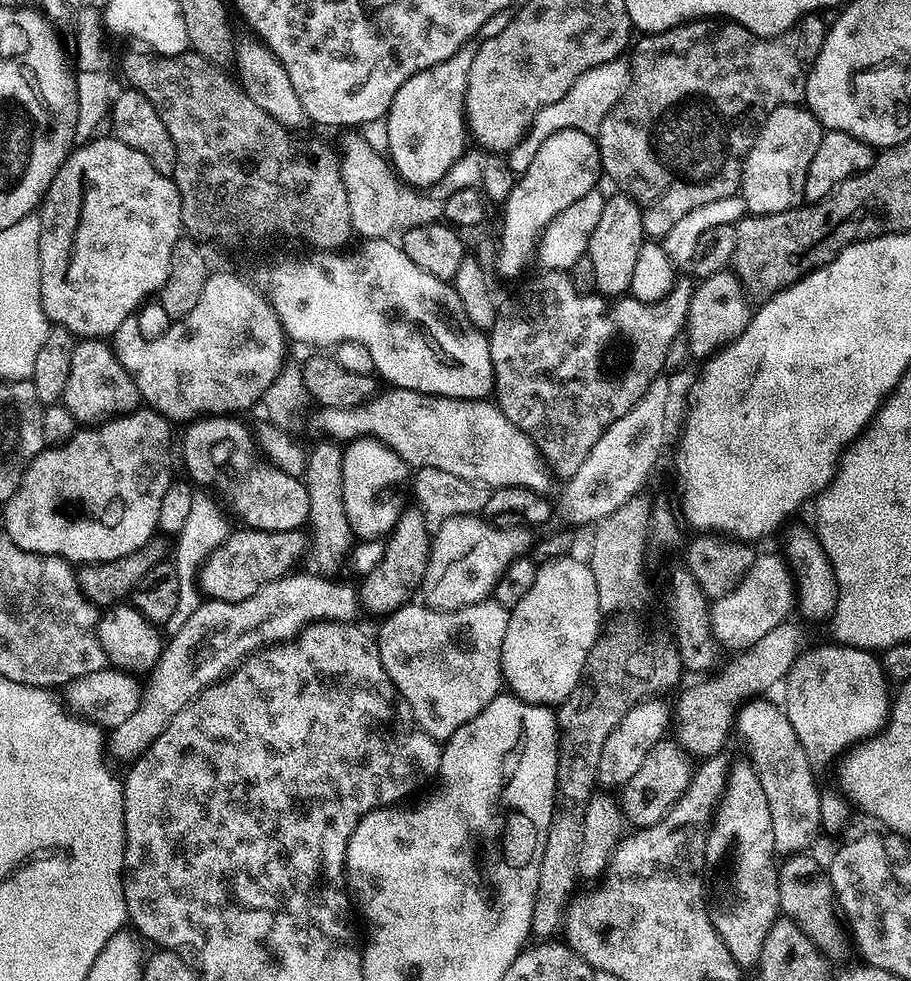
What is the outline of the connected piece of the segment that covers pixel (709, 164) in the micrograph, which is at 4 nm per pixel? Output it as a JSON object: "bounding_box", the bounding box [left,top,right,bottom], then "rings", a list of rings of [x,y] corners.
{"bounding_box":[595,14,826,238],"rings":[[[809,14],[797,21],[792,28],[777,36],[755,36],[746,26],[736,24],[730,19],[721,22],[716,18],[697,18],[687,22],[677,23],[675,28],[668,28],[664,32],[653,32],[639,37],[640,41],[631,49],[630,75],[628,88],[625,89],[620,101],[606,114],[598,135],[595,137],[596,149],[600,151],[600,167],[605,177],[609,176],[617,184],[621,193],[632,197],[632,200],[640,208],[642,222],[644,223],[644,235],[648,238],[663,238],[682,218],[682,214],[688,214],[690,210],[698,210],[698,206],[706,206],[706,202],[718,202],[718,198],[730,198],[737,195],[740,190],[740,179],[744,169],[744,160],[748,157],[749,150],[756,140],[756,134],[760,131],[760,125],[774,109],[783,104],[800,104],[804,100],[804,91],[808,81],[808,69],[818,58],[822,50],[826,20],[823,15]]]}

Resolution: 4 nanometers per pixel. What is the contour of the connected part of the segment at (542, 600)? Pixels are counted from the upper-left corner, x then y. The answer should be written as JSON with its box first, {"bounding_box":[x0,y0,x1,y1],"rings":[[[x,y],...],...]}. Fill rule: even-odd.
{"bounding_box":[502,554,602,707],"rings":[[[569,554],[560,556],[556,560],[543,561],[537,567],[536,577],[530,586],[530,590],[526,590],[526,594],[522,594],[522,598],[517,602],[508,614],[508,625],[506,626],[506,638],[502,638],[502,670],[504,671],[504,682],[507,691],[511,695],[519,697],[520,700],[527,704],[542,705],[544,707],[558,706],[564,703],[571,692],[580,684],[580,678],[584,674],[586,666],[586,658],[590,654],[590,650],[596,645],[596,640],[599,638],[602,631],[602,613],[600,611],[600,603],[598,602],[598,586],[594,586],[594,574],[592,568],[583,559],[575,560],[575,555]]]}

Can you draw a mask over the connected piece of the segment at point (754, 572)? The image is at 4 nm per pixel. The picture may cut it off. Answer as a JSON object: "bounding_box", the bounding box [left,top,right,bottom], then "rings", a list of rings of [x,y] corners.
{"bounding_box":[709,553,795,652],"rings":[[[761,553],[739,583],[727,594],[717,597],[709,609],[711,637],[730,652],[745,650],[768,634],[772,628],[785,623],[795,603],[793,575],[787,561],[780,555]]]}

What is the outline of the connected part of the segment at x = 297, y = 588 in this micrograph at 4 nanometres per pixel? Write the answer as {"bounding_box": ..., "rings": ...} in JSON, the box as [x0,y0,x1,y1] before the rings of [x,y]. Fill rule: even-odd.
{"bounding_box":[106,572,358,762],"rings":[[[299,572],[270,581],[266,586],[262,586],[262,590],[258,590],[258,594],[242,602],[205,599],[197,606],[197,610],[183,623],[182,628],[173,631],[167,637],[158,662],[152,671],[147,673],[146,683],[140,693],[138,710],[134,710],[134,714],[130,714],[130,718],[126,718],[122,726],[111,729],[106,740],[106,748],[113,761],[116,759],[135,762],[139,759],[140,755],[156,741],[158,734],[166,730],[166,726],[174,718],[174,714],[178,714],[178,710],[185,708],[199,692],[206,690],[216,681],[224,679],[233,668],[243,664],[253,652],[291,639],[309,624],[325,620],[348,622],[355,617],[352,615],[358,612],[358,592],[353,585],[351,588],[348,584],[339,584],[336,578],[329,578],[324,574],[311,576],[308,572]]]}

